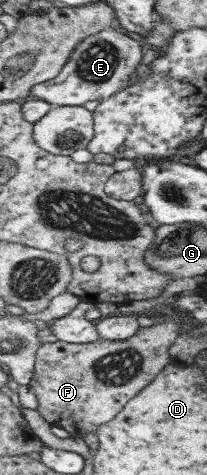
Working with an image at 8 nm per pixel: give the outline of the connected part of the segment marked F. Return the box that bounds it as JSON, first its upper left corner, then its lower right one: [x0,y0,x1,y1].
[30,316,186,438]

